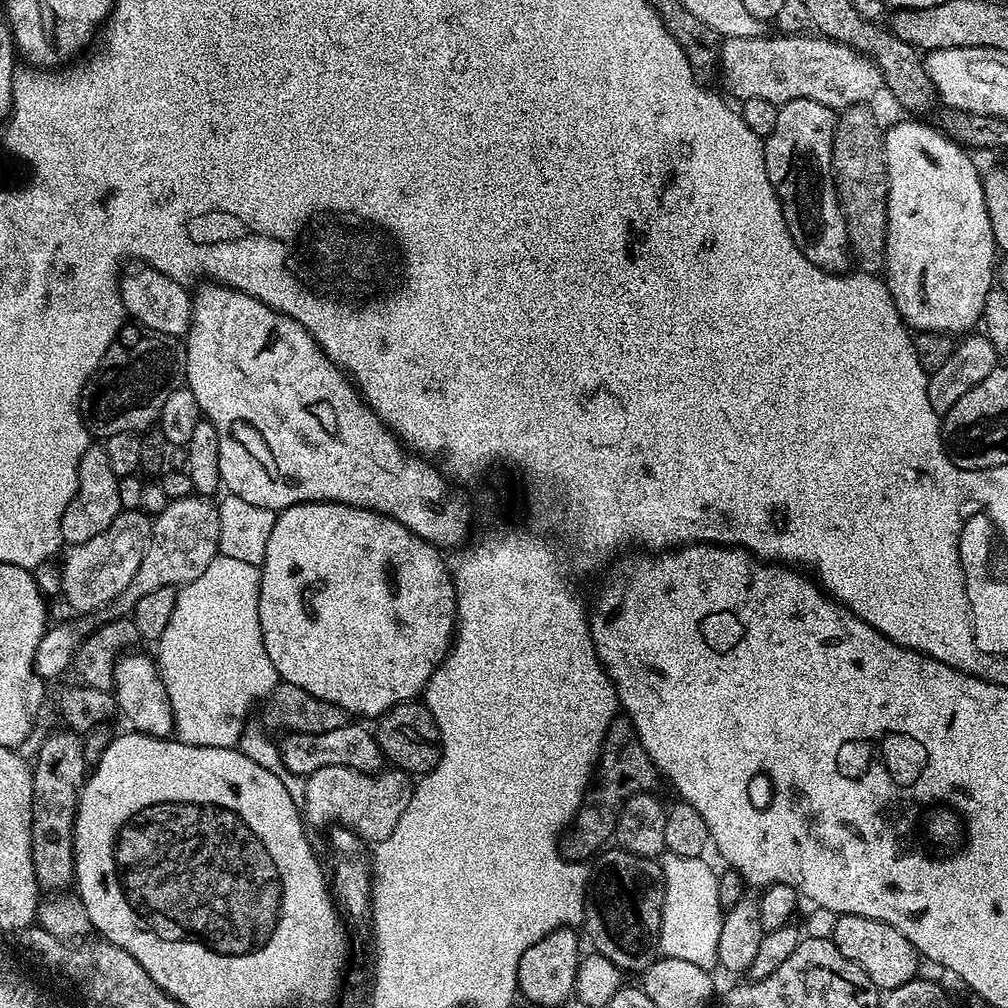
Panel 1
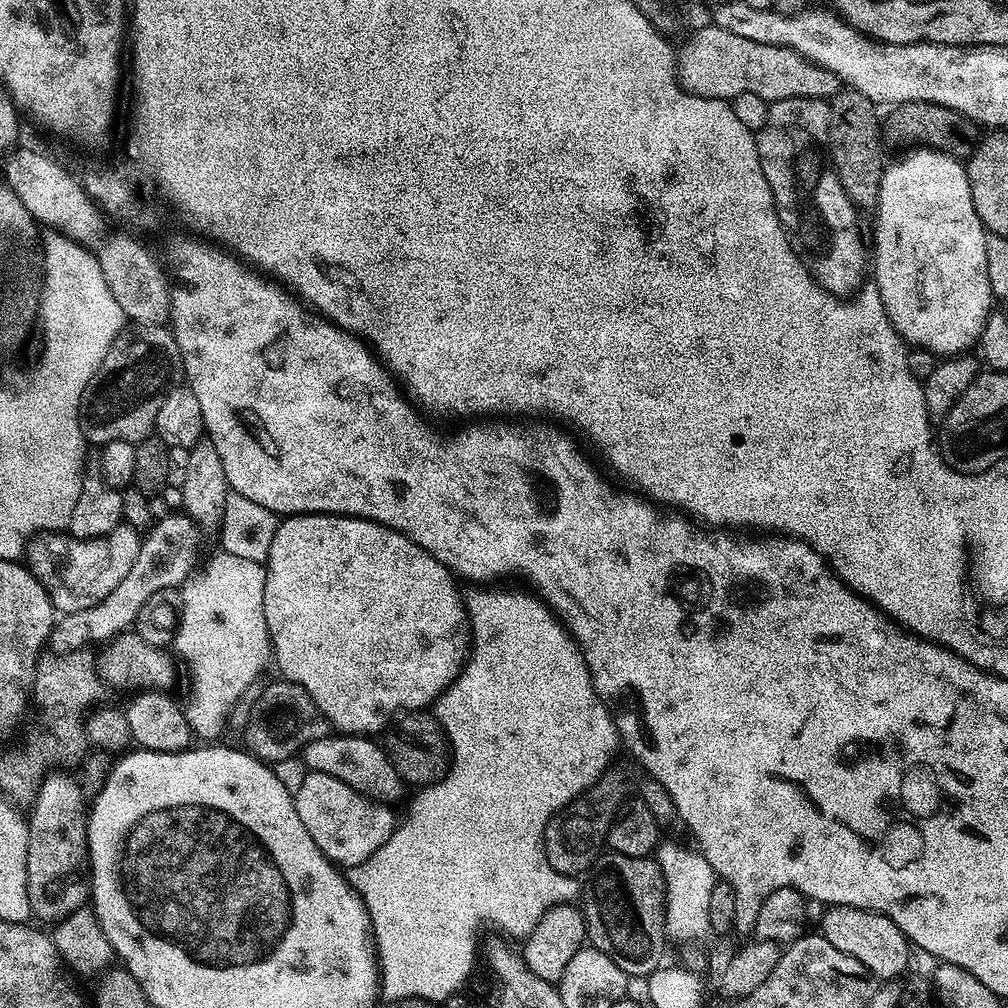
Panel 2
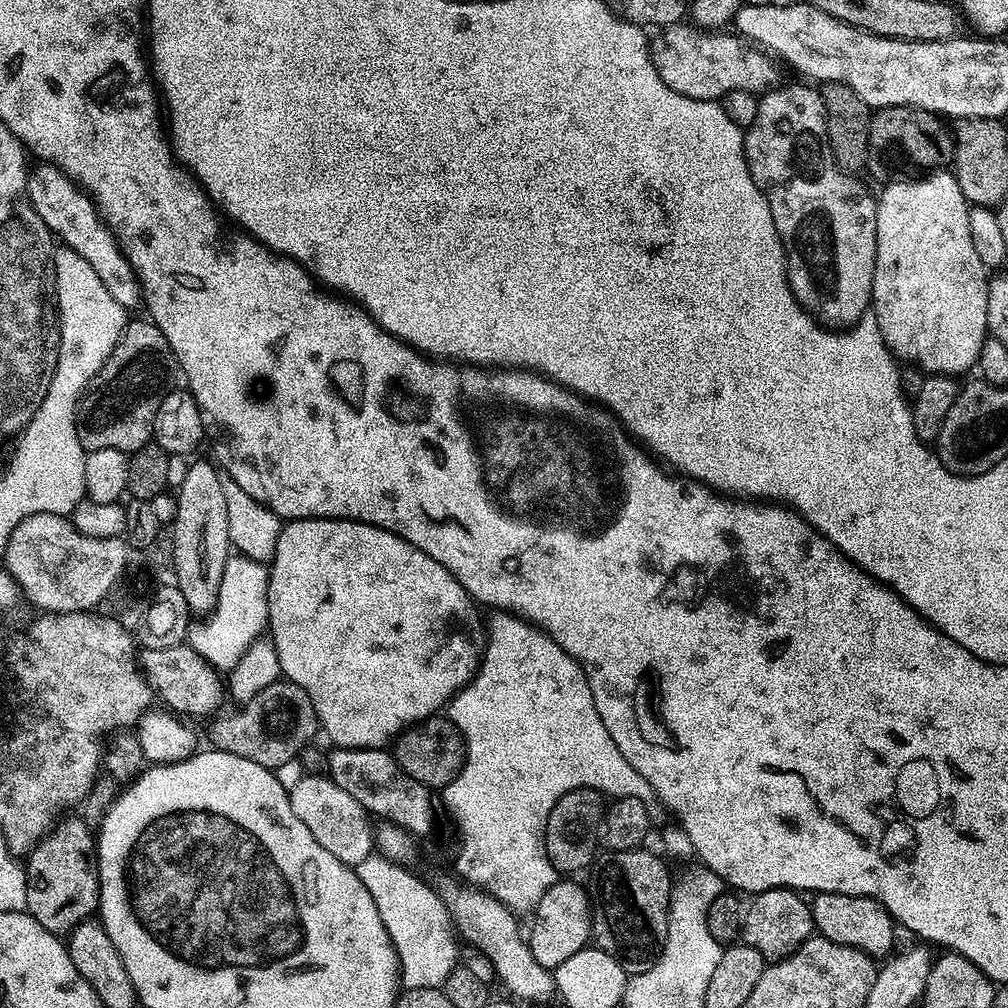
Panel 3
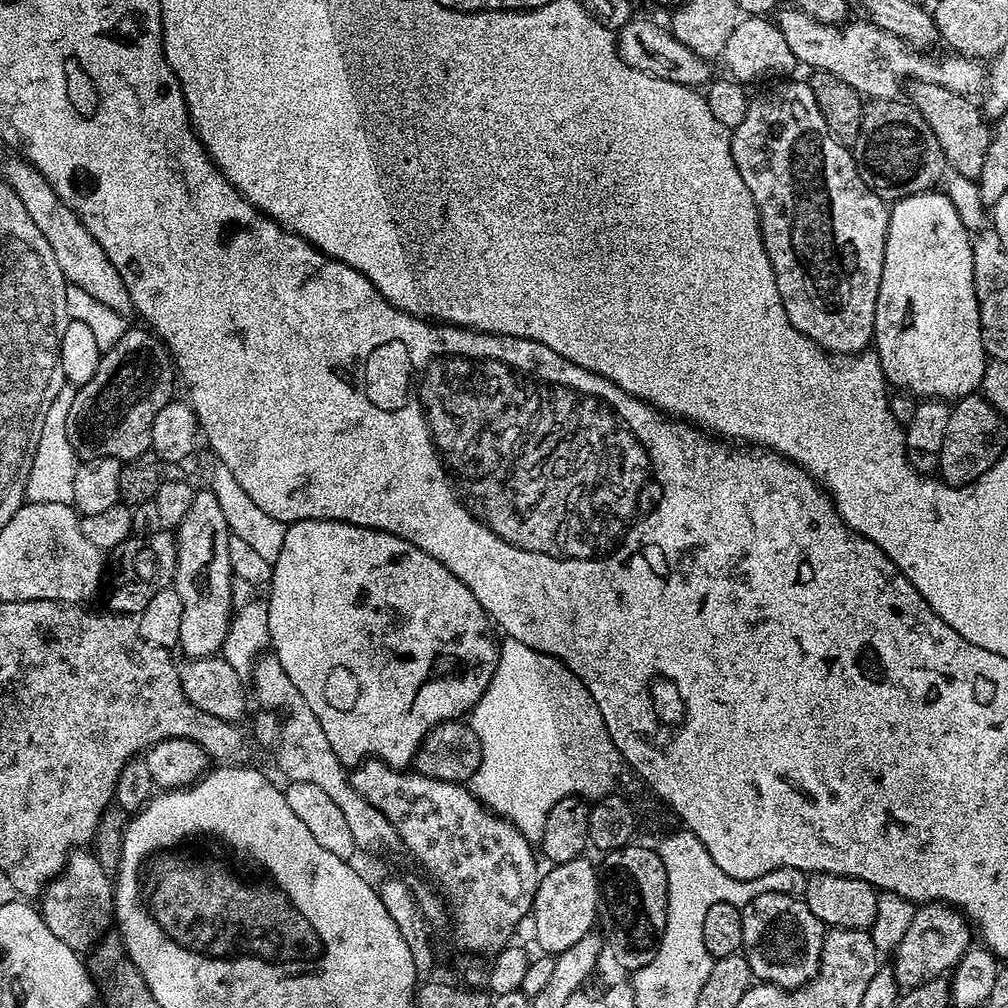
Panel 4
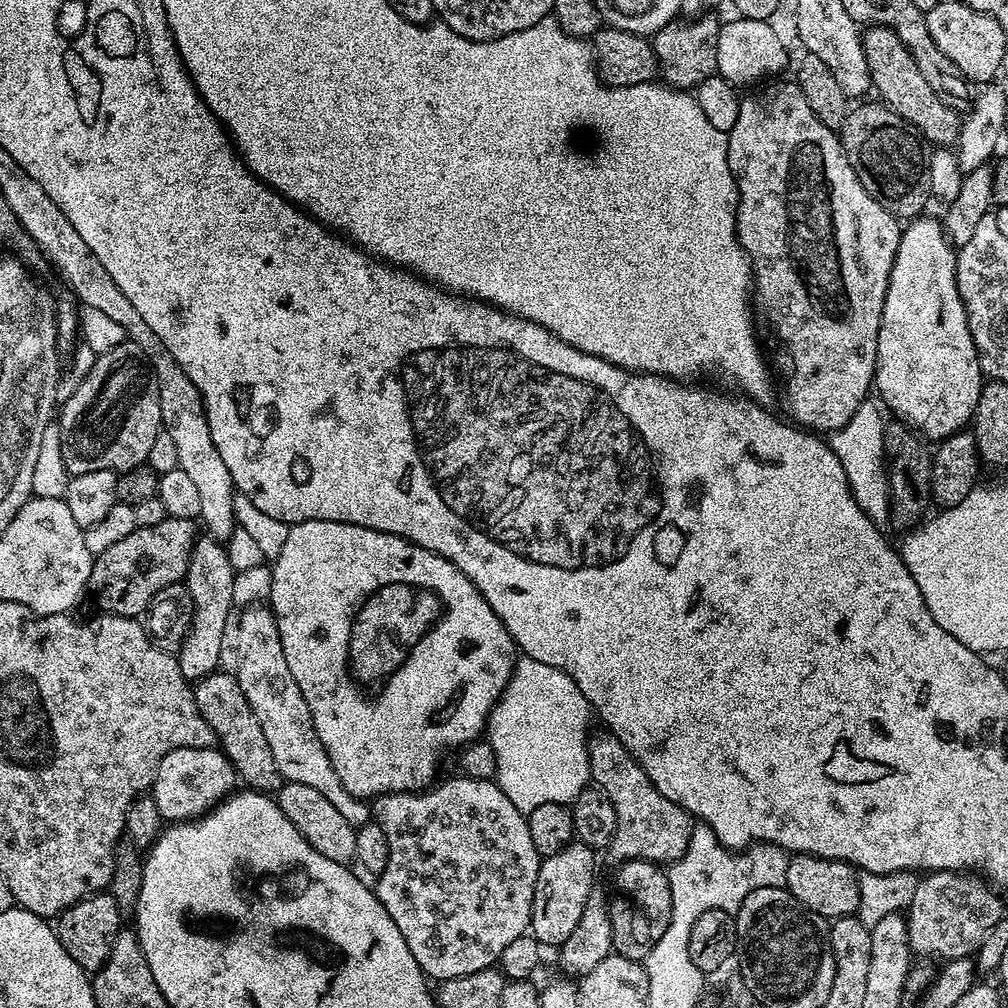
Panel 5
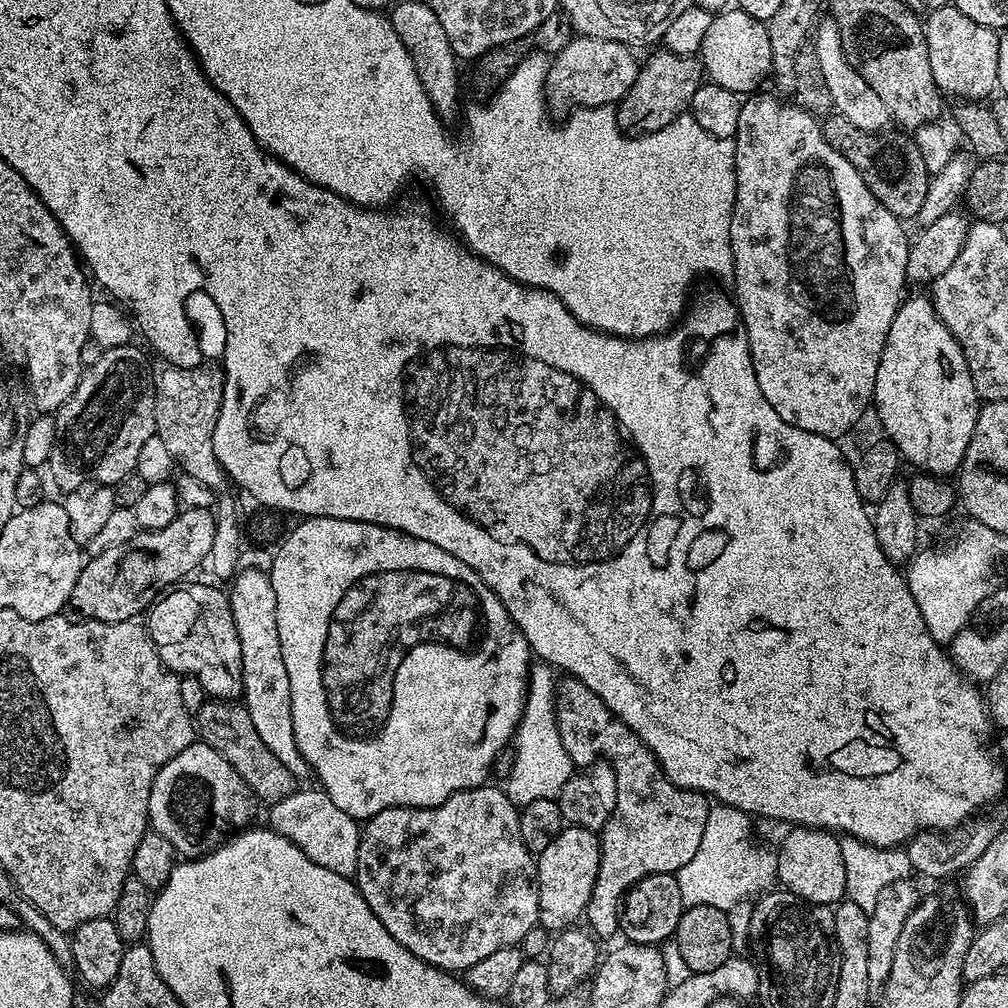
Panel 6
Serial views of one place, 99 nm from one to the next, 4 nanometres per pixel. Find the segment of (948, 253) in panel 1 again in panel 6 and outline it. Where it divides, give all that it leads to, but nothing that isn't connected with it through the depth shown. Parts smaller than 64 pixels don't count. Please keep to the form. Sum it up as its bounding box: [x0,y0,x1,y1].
[874,295,982,478]

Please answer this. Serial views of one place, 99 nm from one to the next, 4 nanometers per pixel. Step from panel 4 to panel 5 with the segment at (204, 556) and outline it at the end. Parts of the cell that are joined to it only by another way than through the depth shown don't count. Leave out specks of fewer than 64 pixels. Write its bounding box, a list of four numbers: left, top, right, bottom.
[176,536,235,684]

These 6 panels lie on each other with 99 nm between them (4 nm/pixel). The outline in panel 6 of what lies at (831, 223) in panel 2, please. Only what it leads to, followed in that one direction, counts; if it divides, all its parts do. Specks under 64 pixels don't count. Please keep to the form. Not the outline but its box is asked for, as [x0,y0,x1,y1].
[730,92,910,438]

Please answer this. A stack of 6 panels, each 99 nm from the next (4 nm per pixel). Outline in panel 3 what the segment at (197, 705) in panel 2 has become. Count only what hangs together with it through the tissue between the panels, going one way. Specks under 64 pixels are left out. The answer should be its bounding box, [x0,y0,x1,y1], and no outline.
[188,554,269,670]

